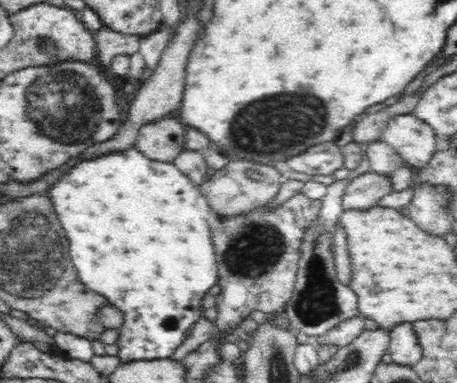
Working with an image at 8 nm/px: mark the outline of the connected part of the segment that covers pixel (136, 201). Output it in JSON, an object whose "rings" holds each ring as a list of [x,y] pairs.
{"rings":[[[133,146],[127,150],[115,150],[113,153],[103,155],[103,157],[79,161],[53,187],[49,186],[44,194],[48,199],[51,199],[53,209],[55,209],[55,213],[59,217],[61,225],[63,225],[63,231],[65,231],[65,235],[69,239],[69,257],[71,257],[75,269],[77,269],[77,275],[81,275],[81,281],[89,289],[97,289],[97,292],[108,299],[109,305],[115,306],[124,315],[124,322],[118,328],[119,337],[116,342],[117,347],[119,347],[117,356],[121,363],[160,360],[169,357],[183,343],[183,339],[185,339],[187,331],[191,329],[191,325],[204,312],[205,308],[203,307],[202,299],[209,289],[217,283],[218,268],[209,231],[209,223],[207,222],[212,217],[212,213],[209,204],[207,204],[207,199],[200,192],[199,187],[195,186],[173,163],[151,160]]]}

